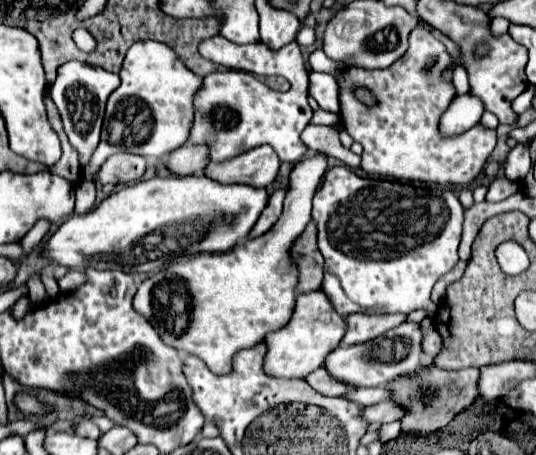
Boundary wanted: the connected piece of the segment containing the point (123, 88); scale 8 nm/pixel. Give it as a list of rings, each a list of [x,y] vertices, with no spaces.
[[[154,40],[134,42],[124,58],[124,64],[120,70],[120,80],[122,80],[120,88],[114,90],[114,94],[108,98],[100,144],[94,150],[90,162],[82,168],[84,178],[92,180],[92,182],[96,180],[96,174],[98,174],[102,162],[108,156],[112,156],[116,152],[130,152],[130,154],[140,154],[146,158],[166,156],[166,154],[174,152],[178,146],[186,144],[186,140],[190,138],[190,126],[194,124],[194,94],[202,88],[202,78],[194,76],[194,72],[190,72],[188,66],[182,64],[182,60],[166,44],[154,42]]]

